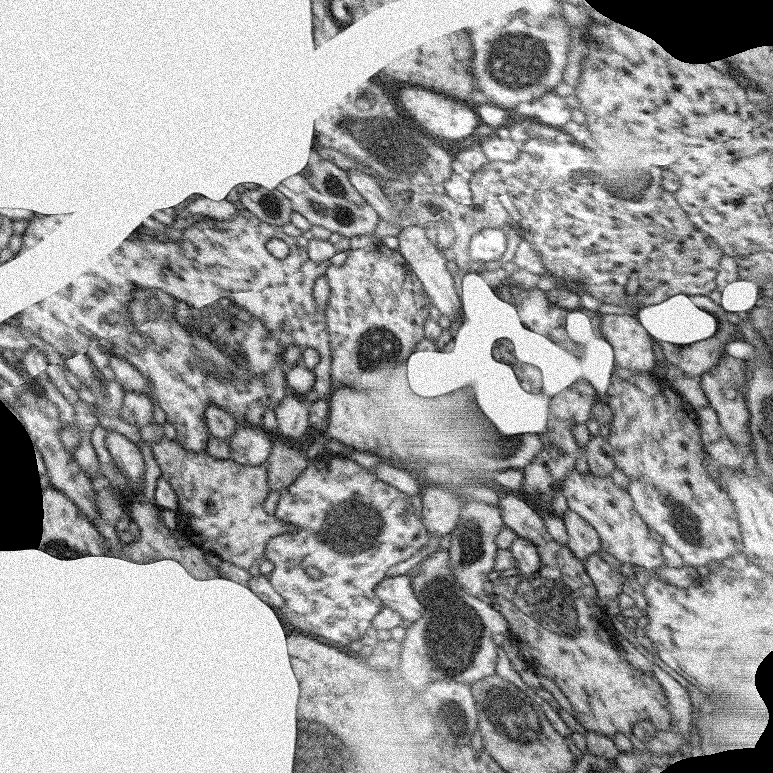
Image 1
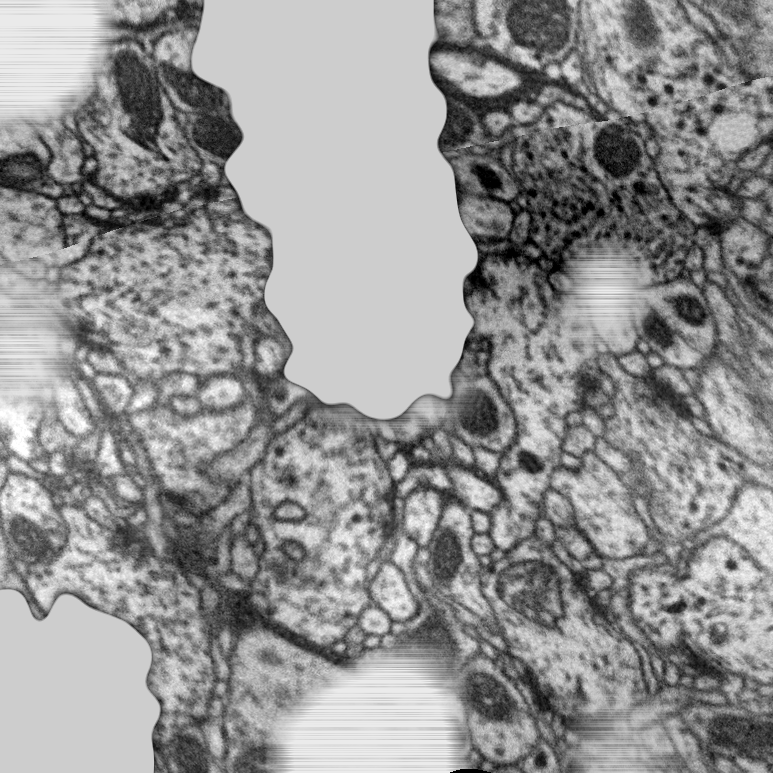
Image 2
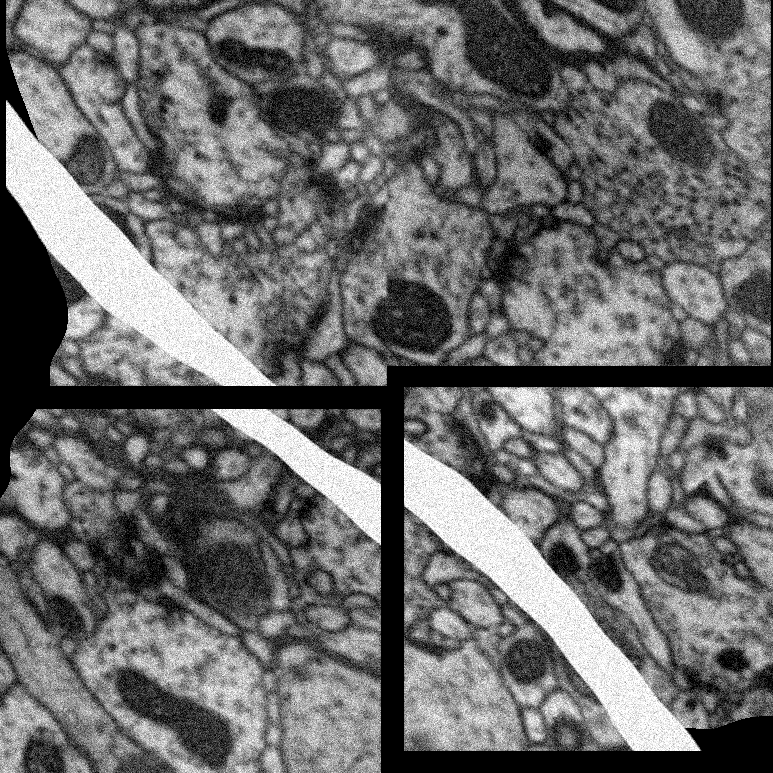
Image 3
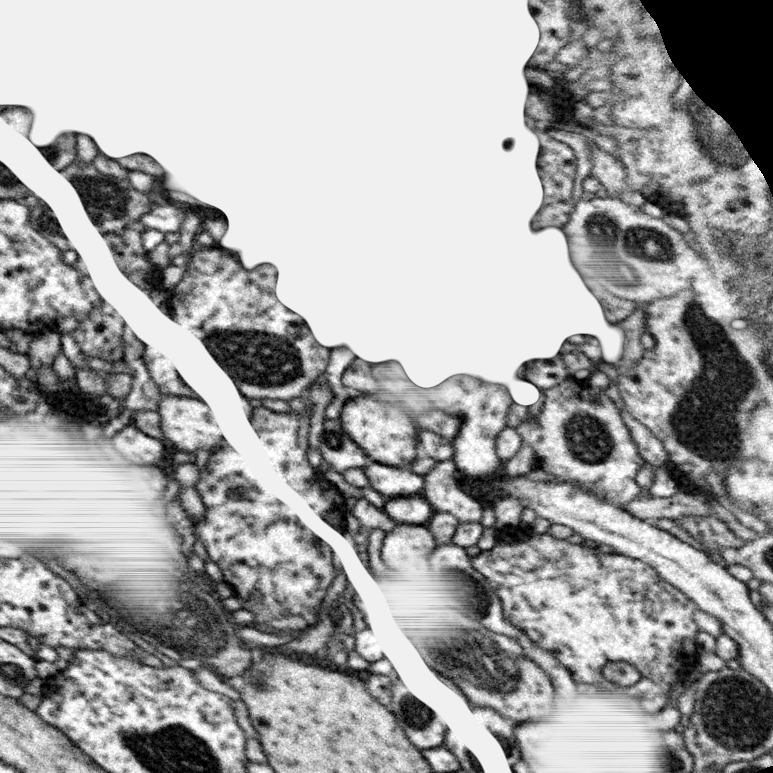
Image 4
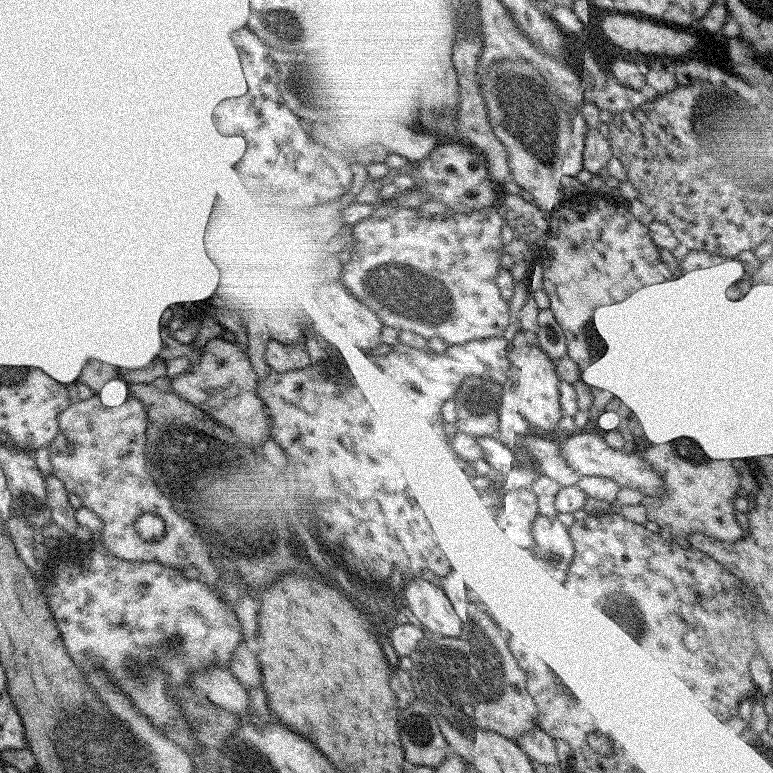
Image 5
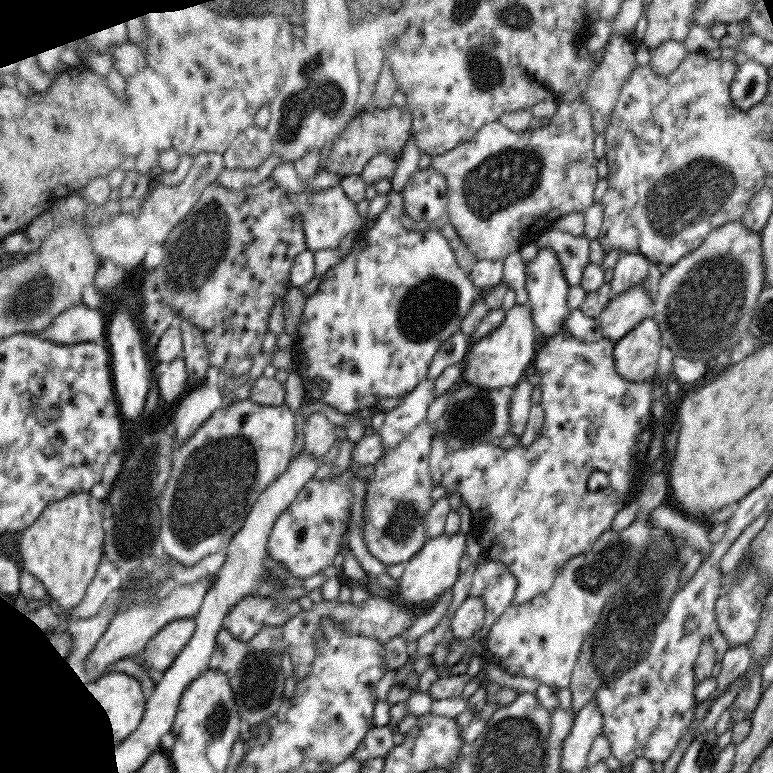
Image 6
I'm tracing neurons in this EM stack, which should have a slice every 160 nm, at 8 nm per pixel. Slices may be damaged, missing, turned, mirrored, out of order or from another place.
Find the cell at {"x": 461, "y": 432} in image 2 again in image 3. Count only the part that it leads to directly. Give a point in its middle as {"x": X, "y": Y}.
{"x": 582, "y": 411}

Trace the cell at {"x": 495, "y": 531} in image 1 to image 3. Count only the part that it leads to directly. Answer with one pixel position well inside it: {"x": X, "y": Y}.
{"x": 566, "y": 563}

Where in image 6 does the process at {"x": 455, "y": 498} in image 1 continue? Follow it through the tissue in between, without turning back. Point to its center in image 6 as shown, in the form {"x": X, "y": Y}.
{"x": 624, "y": 312}

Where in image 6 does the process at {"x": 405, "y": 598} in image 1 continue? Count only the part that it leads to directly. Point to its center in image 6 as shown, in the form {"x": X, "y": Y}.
{"x": 636, "y": 354}

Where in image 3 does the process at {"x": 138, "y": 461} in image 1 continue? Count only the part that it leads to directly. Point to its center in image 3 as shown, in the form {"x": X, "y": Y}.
{"x": 75, "y": 452}

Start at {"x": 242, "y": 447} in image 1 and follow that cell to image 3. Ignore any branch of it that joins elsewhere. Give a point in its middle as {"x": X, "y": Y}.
{"x": 230, "y": 464}

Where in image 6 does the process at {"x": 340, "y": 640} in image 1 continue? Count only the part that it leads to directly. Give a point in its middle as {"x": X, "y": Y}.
{"x": 530, "y": 506}

